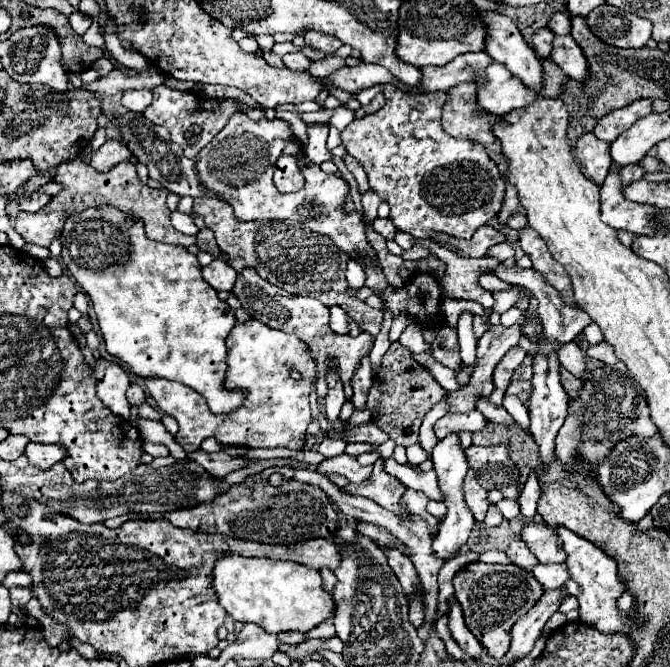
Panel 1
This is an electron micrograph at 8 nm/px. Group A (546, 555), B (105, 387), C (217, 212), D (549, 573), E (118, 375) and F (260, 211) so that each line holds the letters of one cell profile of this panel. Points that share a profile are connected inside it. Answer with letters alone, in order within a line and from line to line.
A
B E
C
D
F

